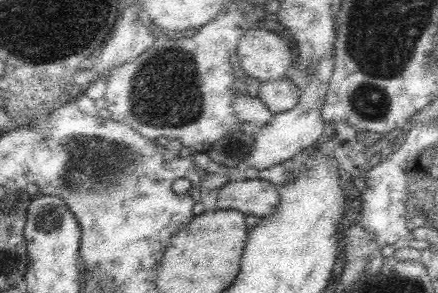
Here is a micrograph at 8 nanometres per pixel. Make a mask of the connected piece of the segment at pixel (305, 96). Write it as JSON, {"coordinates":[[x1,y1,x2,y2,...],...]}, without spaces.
{"coordinates":[[334,57,324,60,320,64,320,68,318,68,316,74,308,77,308,82,300,89,300,101,292,110,272,115,266,126,262,126,259,131,255,131,256,142,252,144,250,152,248,152,248,155,244,159,248,167,252,166,257,170,264,170,264,168,270,168,270,166,280,164,280,162,284,162,285,160,295,157,299,158,303,150,309,146,313,147,318,144,326,123,320,115,320,106,322,100,324,100,324,94,326,94,327,83,333,73]]}

